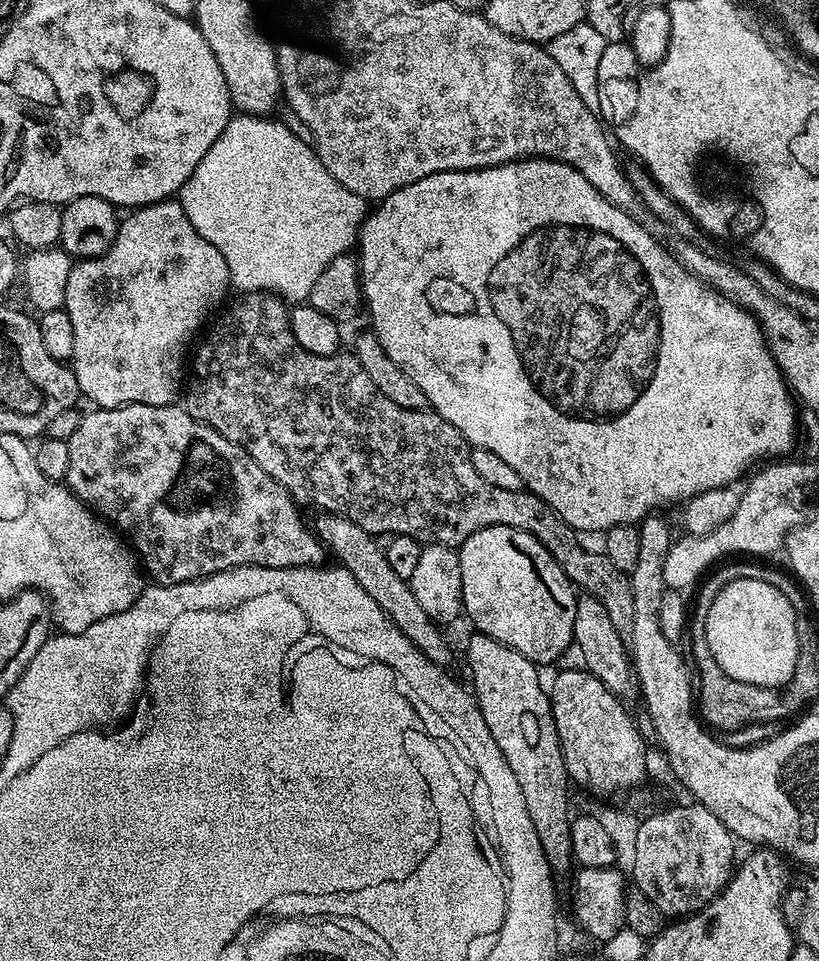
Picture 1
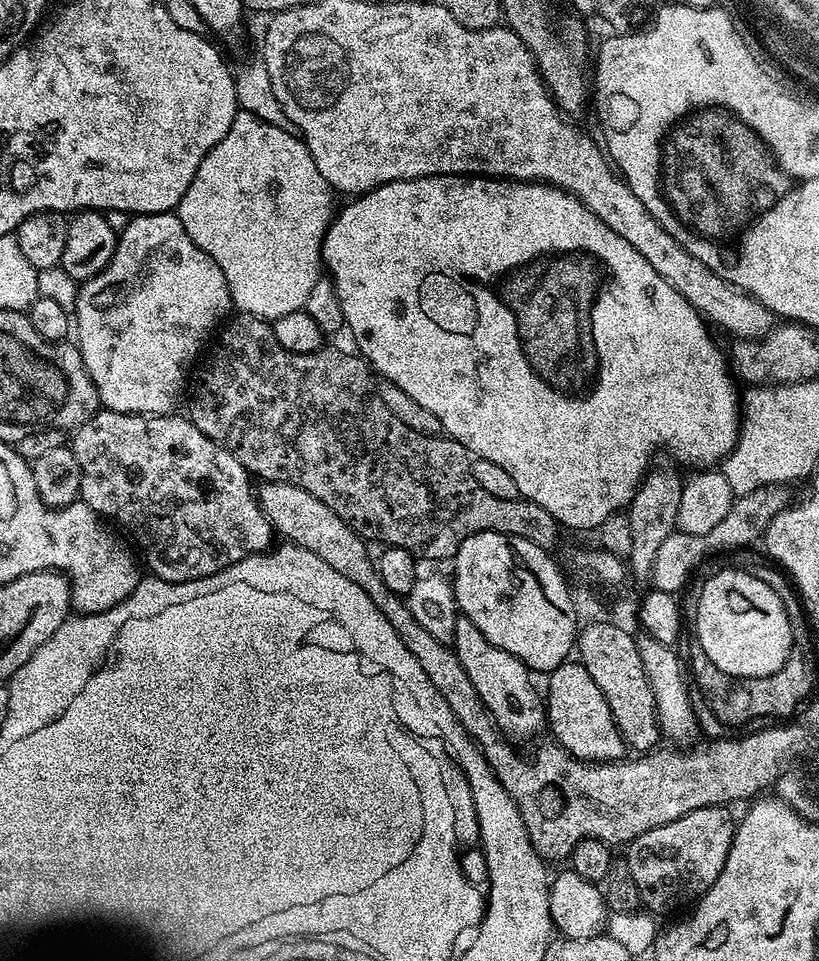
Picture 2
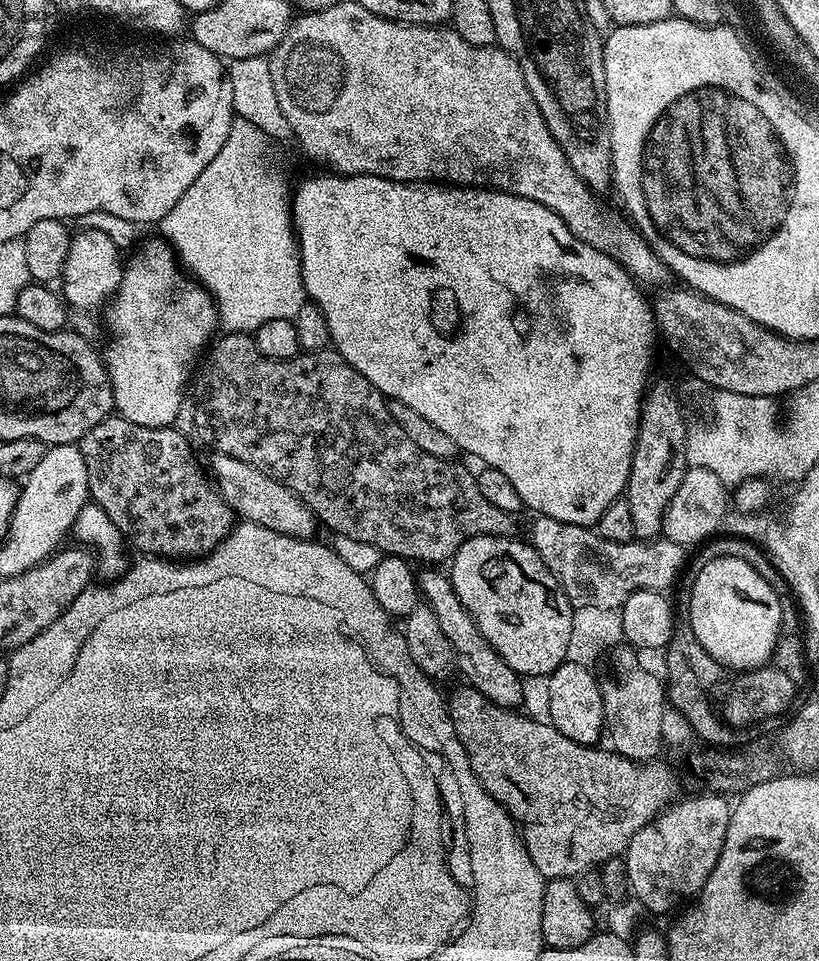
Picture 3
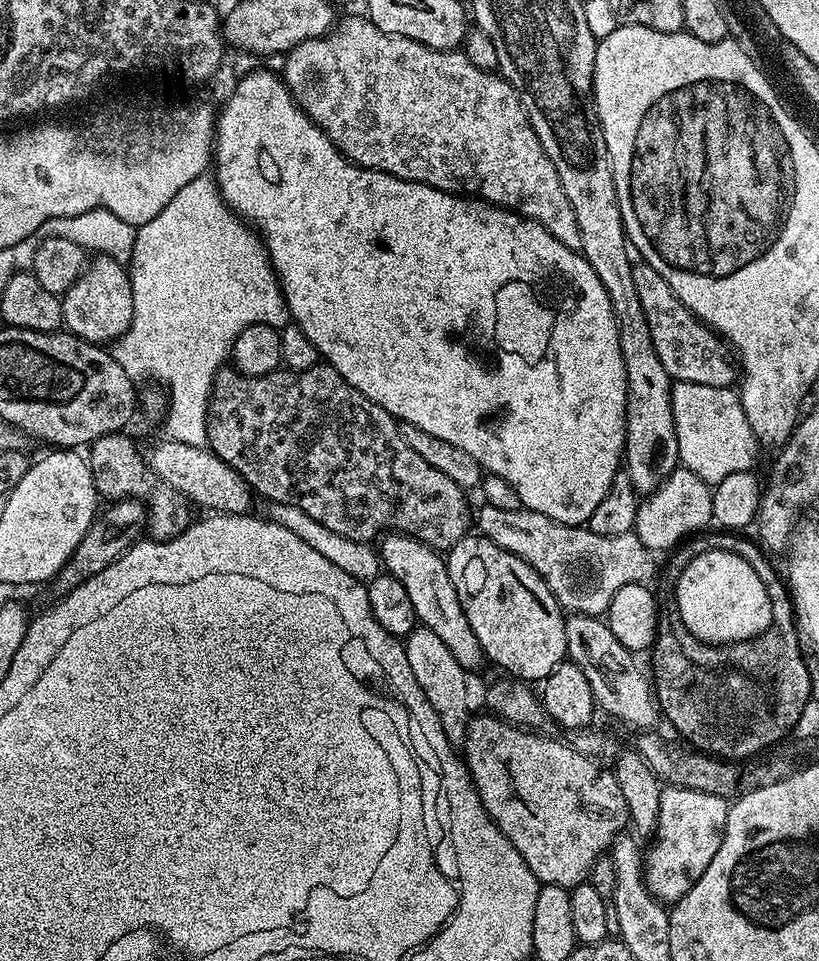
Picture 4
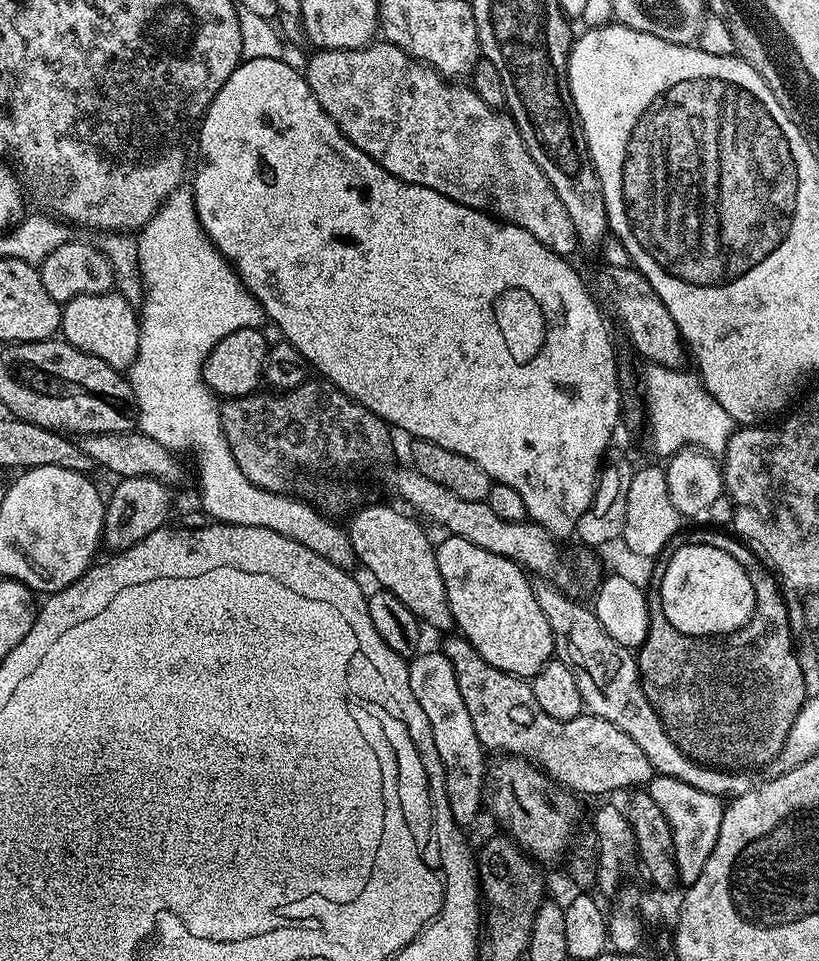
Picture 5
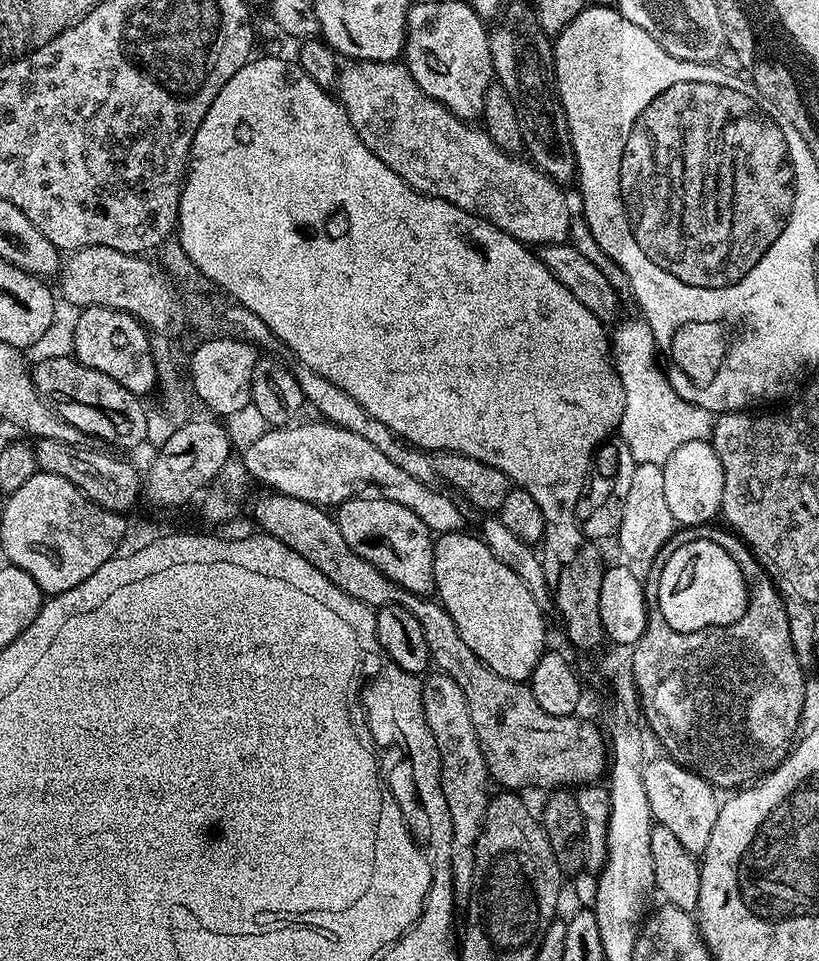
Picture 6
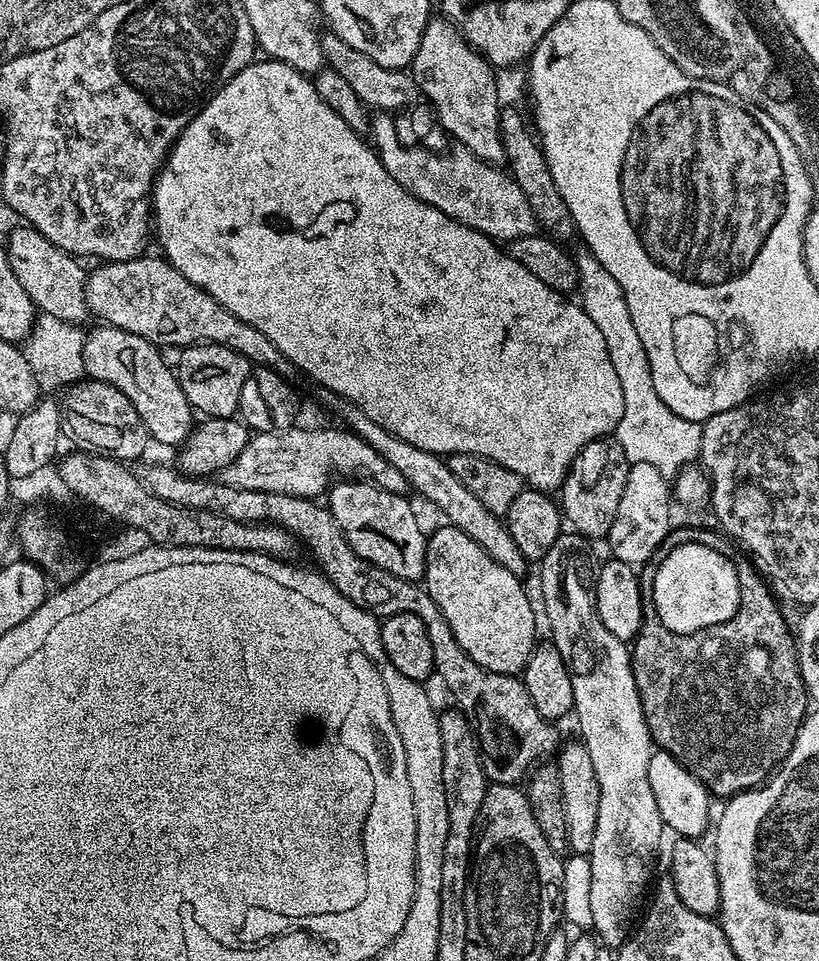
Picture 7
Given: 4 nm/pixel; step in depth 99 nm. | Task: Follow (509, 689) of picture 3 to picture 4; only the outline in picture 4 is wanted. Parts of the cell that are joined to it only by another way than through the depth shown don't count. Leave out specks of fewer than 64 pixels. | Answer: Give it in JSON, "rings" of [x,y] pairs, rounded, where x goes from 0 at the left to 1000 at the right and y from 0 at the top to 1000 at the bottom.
{"rings":[[[474,556],[462,566],[462,578],[468,594],[473,598],[486,601],[505,630],[505,639],[516,652],[530,656],[541,670],[549,675],[549,681],[559,685],[568,697],[586,695],[593,691],[593,684],[584,664],[579,664],[579,656],[574,656],[574,647],[564,635],[564,626],[559,626],[559,614],[554,614],[554,606],[549,606],[547,584],[534,571],[510,564],[503,558]]]}

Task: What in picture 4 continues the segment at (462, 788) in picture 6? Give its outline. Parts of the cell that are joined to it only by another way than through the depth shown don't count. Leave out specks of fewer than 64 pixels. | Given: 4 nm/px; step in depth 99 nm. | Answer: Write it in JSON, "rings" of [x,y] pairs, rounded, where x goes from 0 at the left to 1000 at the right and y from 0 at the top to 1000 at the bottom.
{"rings":[[[510,651],[492,667],[496,685],[505,697],[505,706],[510,706],[510,714],[525,726],[525,735],[530,735],[530,743],[535,743],[535,751],[540,751],[540,760],[553,776],[567,773],[567,765],[571,759],[574,740],[571,741],[571,708],[569,697],[549,681],[549,675],[530,660],[530,656]]]}

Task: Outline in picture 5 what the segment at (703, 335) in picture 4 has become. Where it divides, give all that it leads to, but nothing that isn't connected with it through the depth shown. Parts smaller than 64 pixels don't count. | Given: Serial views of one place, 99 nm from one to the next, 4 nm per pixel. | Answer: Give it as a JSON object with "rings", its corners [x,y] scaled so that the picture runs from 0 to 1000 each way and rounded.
{"rings":[[[763,277],[763,279],[737,278],[742,279],[733,279],[728,283],[729,301],[726,300],[726,303],[730,305],[731,311],[739,317],[742,315],[747,319],[748,327],[757,332],[757,337],[762,340],[768,356],[773,358],[770,361],[778,367],[781,365],[788,370],[788,376],[795,379],[834,384],[838,379],[835,355],[830,352],[823,331],[818,331],[818,325],[813,323],[813,318],[806,313],[801,303],[796,301],[794,293],[789,293],[786,286],[770,277]]]}

